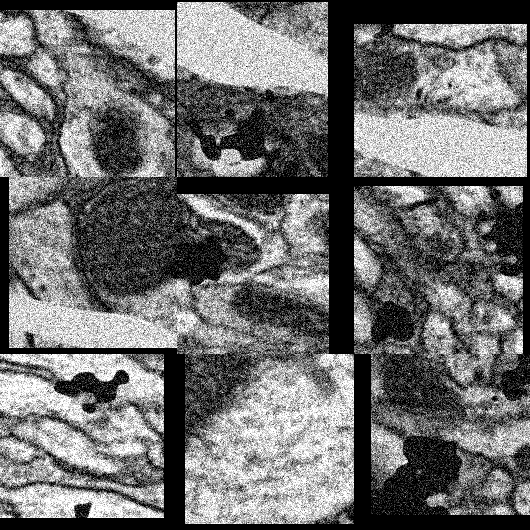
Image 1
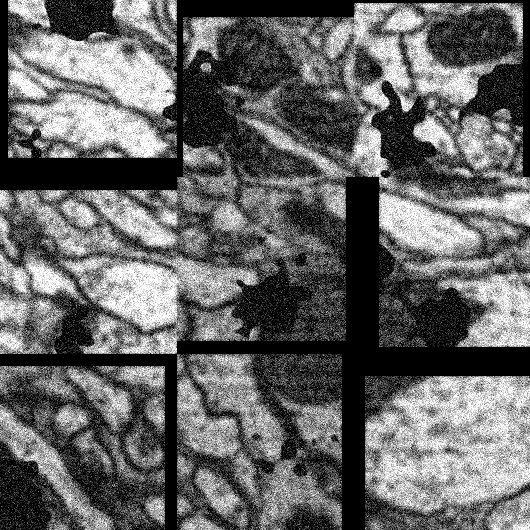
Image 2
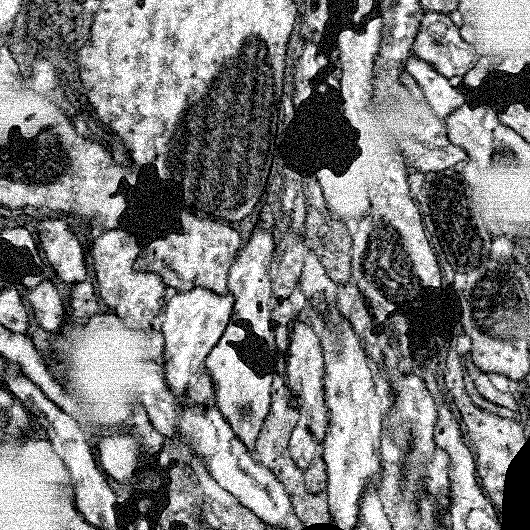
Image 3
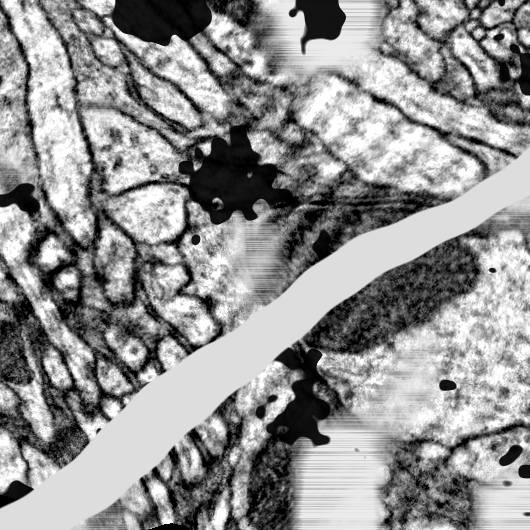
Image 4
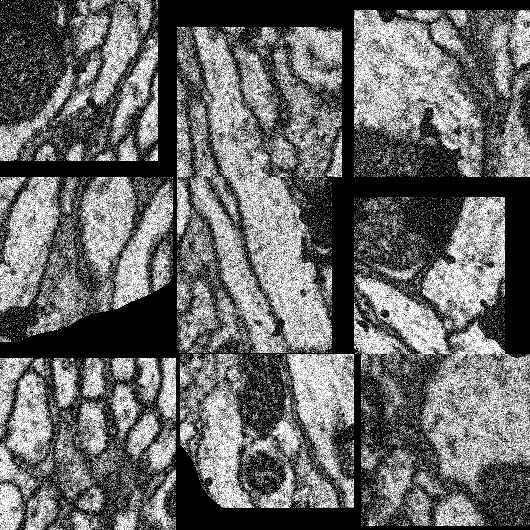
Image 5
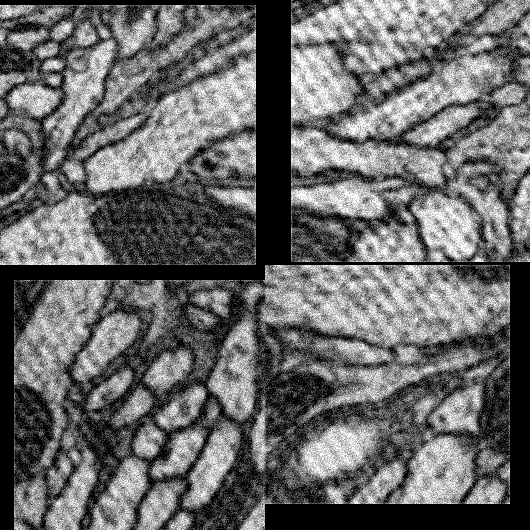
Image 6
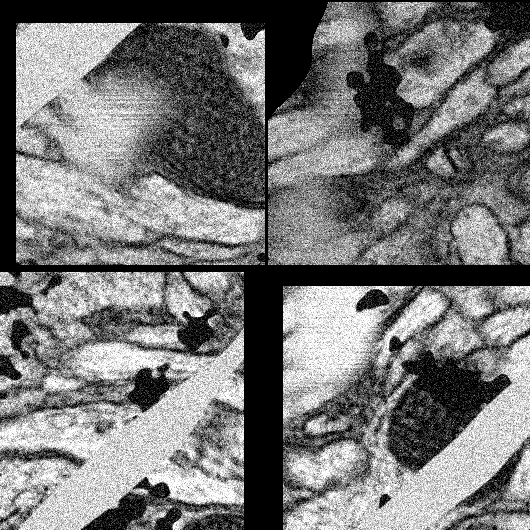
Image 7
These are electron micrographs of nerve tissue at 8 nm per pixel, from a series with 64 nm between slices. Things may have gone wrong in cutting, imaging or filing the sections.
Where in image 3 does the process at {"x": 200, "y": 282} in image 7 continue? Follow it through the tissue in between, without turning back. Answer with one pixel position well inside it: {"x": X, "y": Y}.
{"x": 194, "y": 323}

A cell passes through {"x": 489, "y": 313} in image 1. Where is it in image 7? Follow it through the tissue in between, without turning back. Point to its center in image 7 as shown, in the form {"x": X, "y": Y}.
{"x": 520, "y": 109}

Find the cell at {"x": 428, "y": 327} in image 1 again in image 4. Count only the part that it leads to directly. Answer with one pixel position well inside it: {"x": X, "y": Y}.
{"x": 53, "y": 366}

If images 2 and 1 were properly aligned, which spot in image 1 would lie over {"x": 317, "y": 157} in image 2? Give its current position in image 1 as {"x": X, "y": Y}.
{"x": 243, "y": 221}

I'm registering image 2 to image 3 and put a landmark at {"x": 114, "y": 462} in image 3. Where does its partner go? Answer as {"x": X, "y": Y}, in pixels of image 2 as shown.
{"x": 23, "y": 401}

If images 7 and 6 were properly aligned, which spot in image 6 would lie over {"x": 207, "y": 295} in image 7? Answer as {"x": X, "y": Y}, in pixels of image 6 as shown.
{"x": 422, "y": 189}

